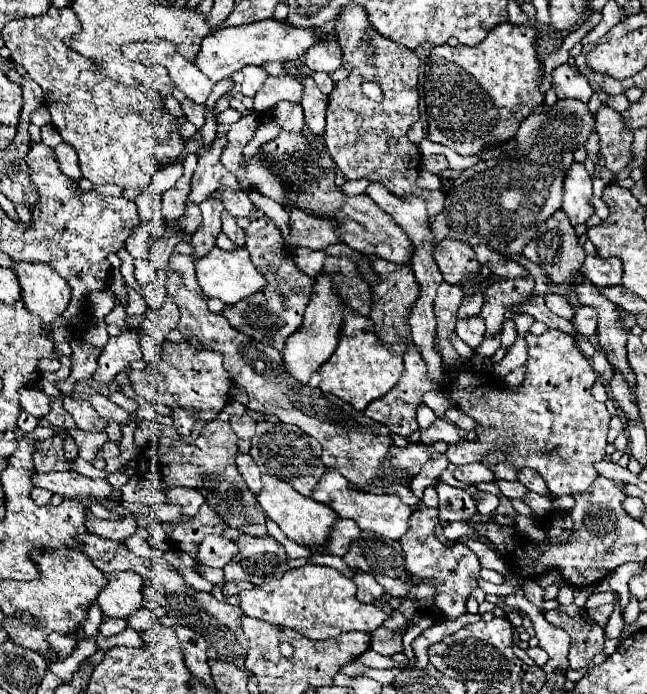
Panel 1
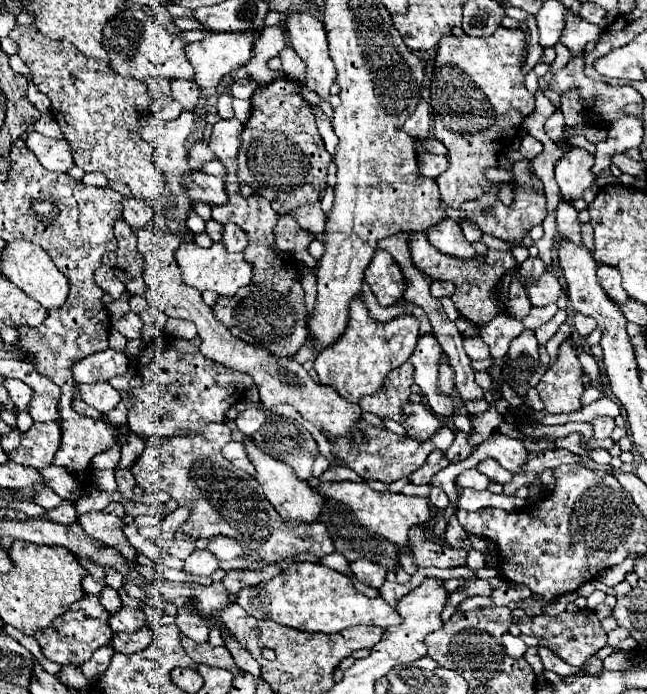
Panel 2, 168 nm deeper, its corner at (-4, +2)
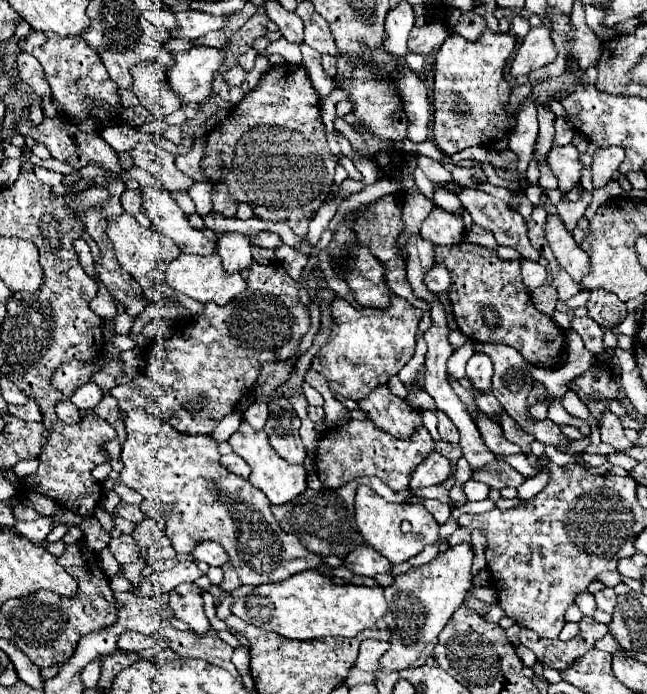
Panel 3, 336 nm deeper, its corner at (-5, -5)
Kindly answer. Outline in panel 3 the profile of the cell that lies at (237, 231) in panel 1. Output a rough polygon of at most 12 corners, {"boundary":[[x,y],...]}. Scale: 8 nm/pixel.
{"boundary":[[222,232],[216,252],[226,272],[250,266],[250,238]]}

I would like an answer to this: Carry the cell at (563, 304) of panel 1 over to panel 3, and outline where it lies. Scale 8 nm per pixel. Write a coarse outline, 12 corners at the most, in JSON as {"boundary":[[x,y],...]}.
{"boundary":[[522,260],[524,288],[546,284],[548,272],[538,262]]}

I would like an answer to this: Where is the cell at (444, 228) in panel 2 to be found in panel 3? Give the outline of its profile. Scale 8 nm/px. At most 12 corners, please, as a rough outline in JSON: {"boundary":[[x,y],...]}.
{"boundary":[[438,206],[420,236],[436,246],[462,244],[464,222]]}

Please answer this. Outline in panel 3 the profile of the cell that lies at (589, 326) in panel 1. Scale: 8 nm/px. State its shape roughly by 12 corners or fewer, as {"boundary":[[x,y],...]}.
{"boundary":[[572,318],[586,350],[604,352],[602,328],[590,318]]}

